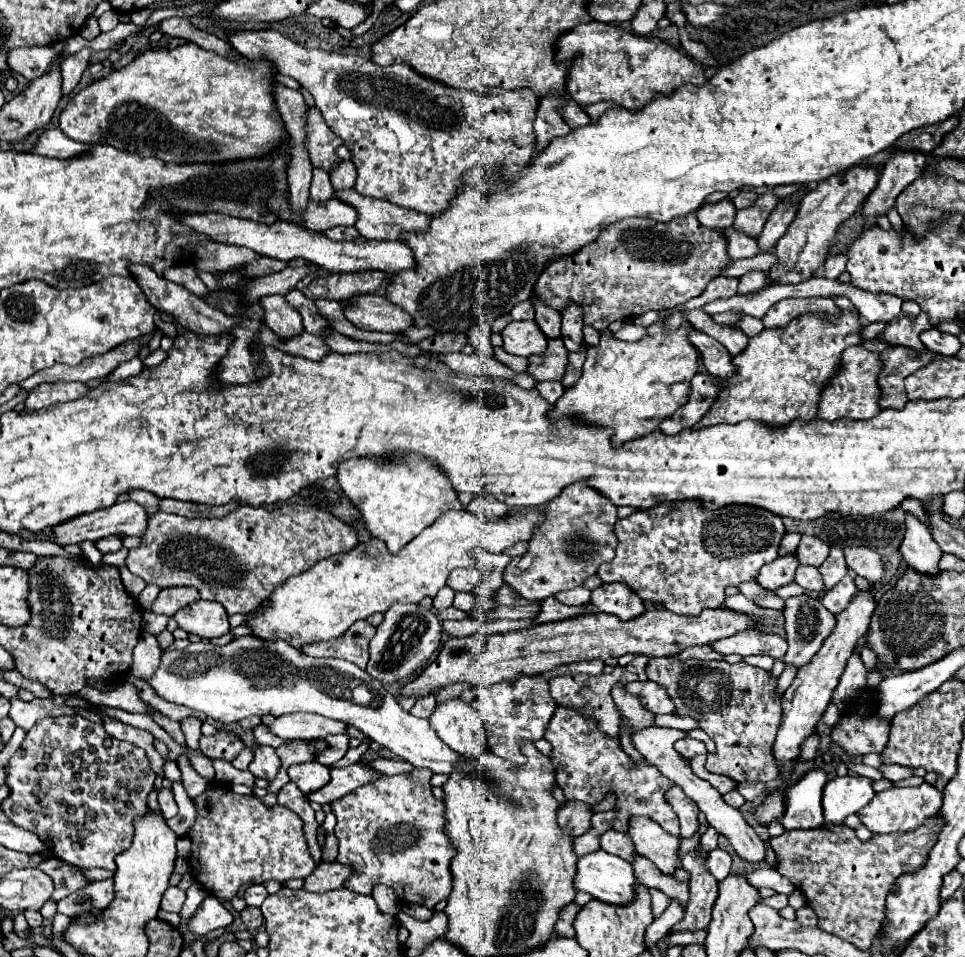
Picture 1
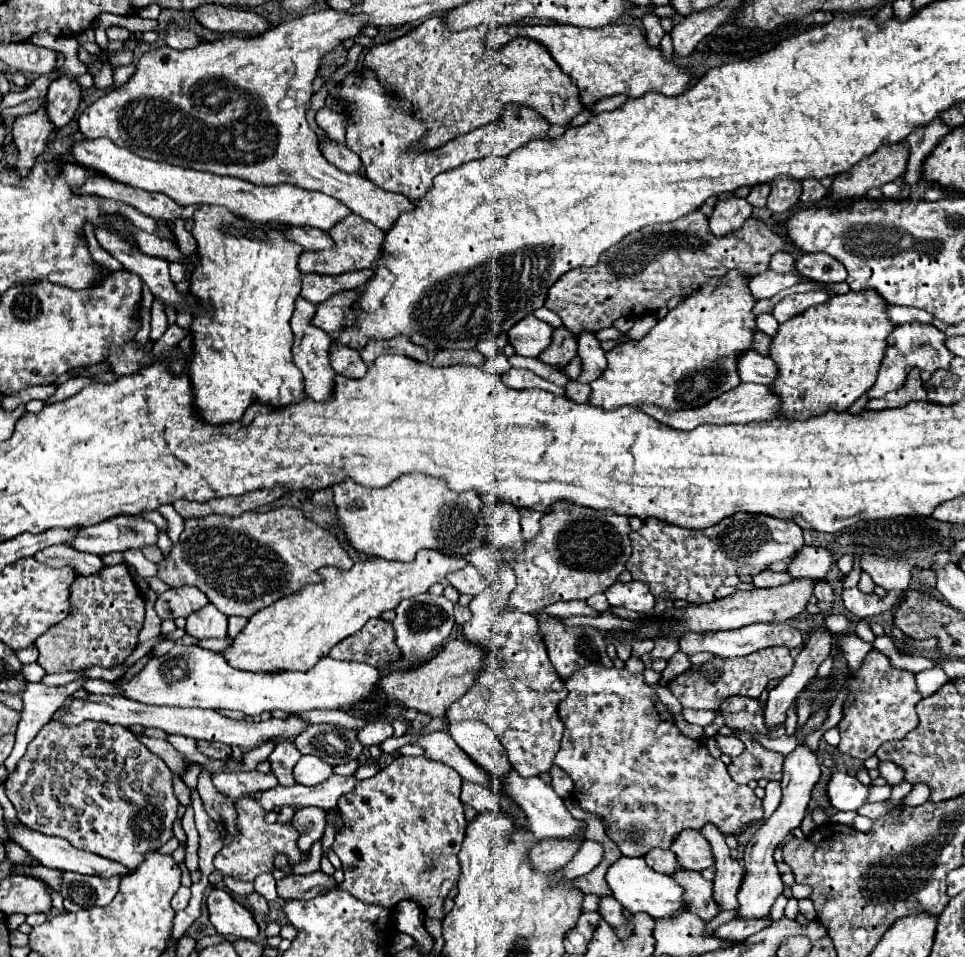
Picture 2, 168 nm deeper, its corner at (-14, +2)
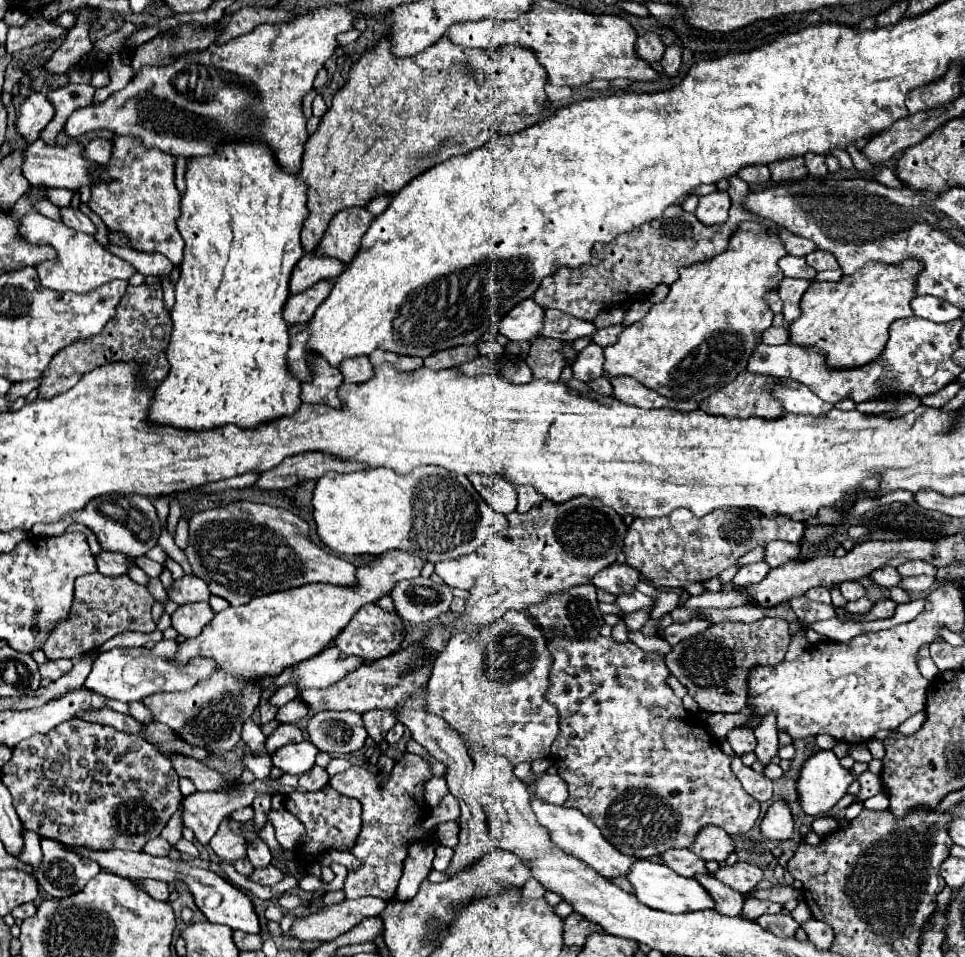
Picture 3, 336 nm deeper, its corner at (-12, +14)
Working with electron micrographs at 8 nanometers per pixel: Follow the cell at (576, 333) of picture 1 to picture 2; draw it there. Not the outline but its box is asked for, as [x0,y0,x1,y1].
[578,332,606,382]

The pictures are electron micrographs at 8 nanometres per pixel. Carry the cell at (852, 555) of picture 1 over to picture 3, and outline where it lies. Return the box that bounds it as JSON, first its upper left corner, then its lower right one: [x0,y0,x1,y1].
[872,566,900,588]

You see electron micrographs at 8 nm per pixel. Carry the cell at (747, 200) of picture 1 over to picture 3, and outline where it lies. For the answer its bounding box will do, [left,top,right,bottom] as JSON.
[738,166,770,186]

